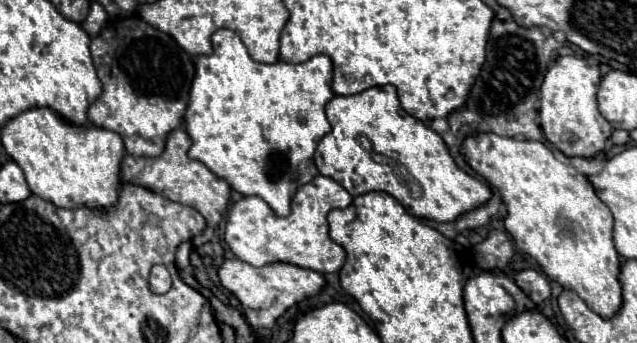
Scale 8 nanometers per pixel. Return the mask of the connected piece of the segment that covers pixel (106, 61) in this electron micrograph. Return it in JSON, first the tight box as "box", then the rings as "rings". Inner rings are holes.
{"box":[88,17,196,157],"rings":[[[128,17],[124,21],[110,23],[102,29],[90,45],[92,61],[102,81],[102,95],[88,109],[88,119],[92,125],[114,131],[122,137],[126,151],[134,157],[158,157],[166,147],[166,137],[170,131],[184,123],[184,113],[190,99],[190,87],[196,73],[194,59],[164,31],[154,29],[140,17]]]}

